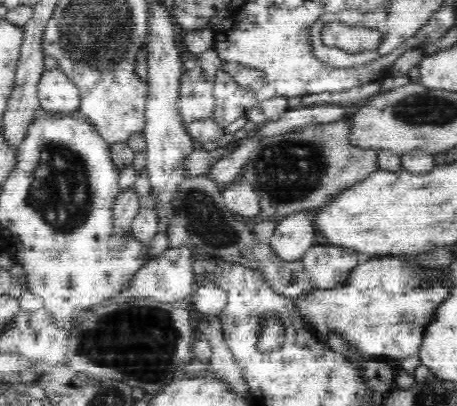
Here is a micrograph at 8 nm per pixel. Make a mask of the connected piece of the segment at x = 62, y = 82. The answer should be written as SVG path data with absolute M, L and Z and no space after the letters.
M61 71L45 72L38 89L41 108L49 115L80 115L79 89Z

